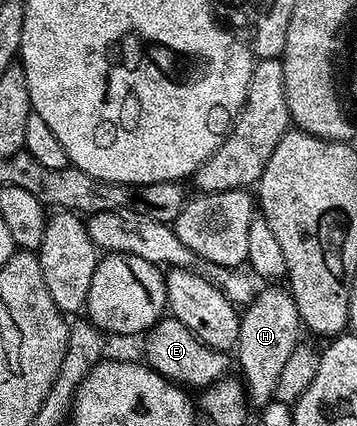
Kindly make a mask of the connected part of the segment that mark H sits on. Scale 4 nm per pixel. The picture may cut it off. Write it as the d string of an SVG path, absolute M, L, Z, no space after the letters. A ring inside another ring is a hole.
M276 283L269 284L268 289L261 288L249 305L243 306L240 313L240 330L234 350L234 357L240 360L239 376L244 388L248 390L251 406L262 409L276 396L278 379L282 379L282 369L291 353L301 344L302 322L298 307L291 292Z

